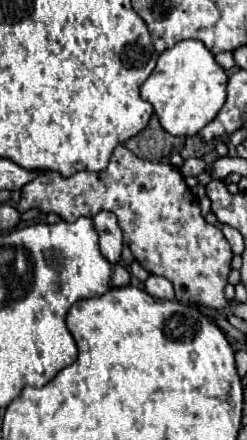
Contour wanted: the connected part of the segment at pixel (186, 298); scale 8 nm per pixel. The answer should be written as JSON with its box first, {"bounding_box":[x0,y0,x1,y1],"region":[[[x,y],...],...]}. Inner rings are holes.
{"bounding_box":[17,145,231,311],"region":[[[117,145],[105,171],[79,171],[71,177],[61,177],[55,171],[37,175],[21,189],[17,210],[24,213],[33,207],[46,214],[57,213],[63,221],[111,211],[117,215],[125,243],[135,259],[149,273],[167,277],[175,287],[177,301],[203,305],[215,311],[229,305],[223,289],[231,271],[231,247],[217,227],[205,223],[197,197],[175,165],[139,159],[125,145]]]}

